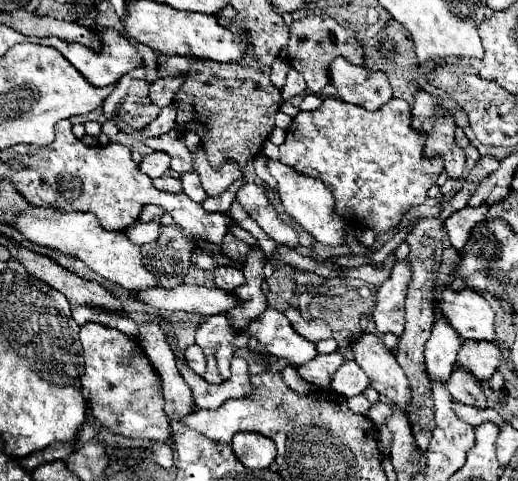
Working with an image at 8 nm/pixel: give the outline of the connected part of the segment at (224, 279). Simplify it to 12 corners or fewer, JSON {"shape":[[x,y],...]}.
{"shape":[[224,265],[214,271],[214,283],[220,289],[244,285],[244,273]]}

